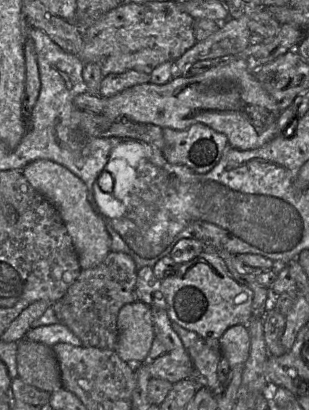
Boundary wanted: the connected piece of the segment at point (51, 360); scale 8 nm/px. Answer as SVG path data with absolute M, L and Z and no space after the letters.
M26 337L18 342L18 377L41 391L53 393L62 387L58 359L52 347Z

